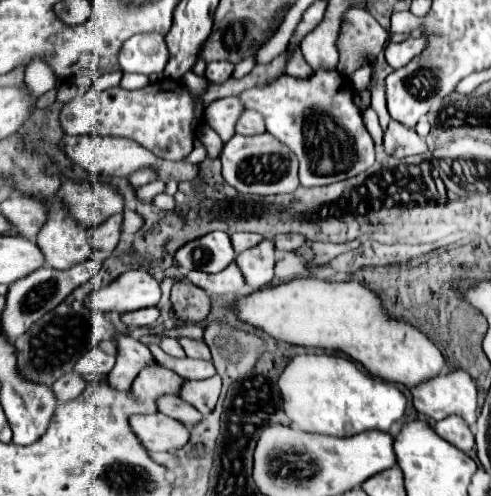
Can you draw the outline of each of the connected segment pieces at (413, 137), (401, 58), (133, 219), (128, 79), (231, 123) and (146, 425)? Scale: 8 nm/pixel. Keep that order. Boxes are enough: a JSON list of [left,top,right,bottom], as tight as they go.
[[384,121,428,159],[386,37,426,69],[122,211,142,235],[120,73,148,89],[204,97,244,143],[130,413,190,451]]

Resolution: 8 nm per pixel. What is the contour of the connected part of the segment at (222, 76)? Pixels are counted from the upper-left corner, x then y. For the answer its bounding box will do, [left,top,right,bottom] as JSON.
[206,61,234,83]

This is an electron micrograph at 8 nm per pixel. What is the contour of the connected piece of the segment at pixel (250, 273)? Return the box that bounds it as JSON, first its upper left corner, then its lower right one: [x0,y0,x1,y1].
[236,239,274,289]

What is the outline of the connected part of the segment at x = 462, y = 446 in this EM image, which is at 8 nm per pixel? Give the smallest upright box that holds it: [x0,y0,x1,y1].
[434,415,474,453]

